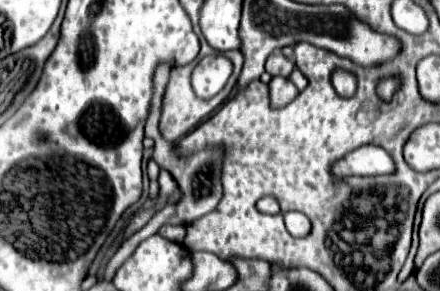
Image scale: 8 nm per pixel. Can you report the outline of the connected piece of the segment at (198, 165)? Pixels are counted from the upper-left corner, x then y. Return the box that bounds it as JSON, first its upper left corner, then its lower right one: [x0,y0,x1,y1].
[146,66,224,226]

